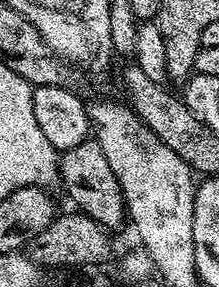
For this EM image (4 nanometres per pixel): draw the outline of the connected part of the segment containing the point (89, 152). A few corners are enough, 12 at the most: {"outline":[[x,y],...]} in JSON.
{"outline":[[97,138],[61,152],[58,178],[101,227],[127,222],[122,186]]}

